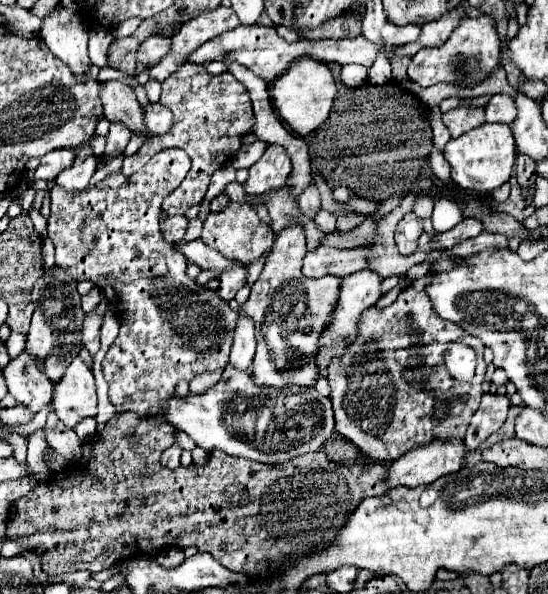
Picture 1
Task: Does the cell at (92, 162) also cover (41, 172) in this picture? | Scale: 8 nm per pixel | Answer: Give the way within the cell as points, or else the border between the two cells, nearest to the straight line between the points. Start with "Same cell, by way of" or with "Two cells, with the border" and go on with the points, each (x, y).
Two cells, with the border (52, 184), (53, 180), (56, 179), (56, 177), (64, 169), (71, 167), (71, 164), (74, 163), (74, 159), (77, 153)

